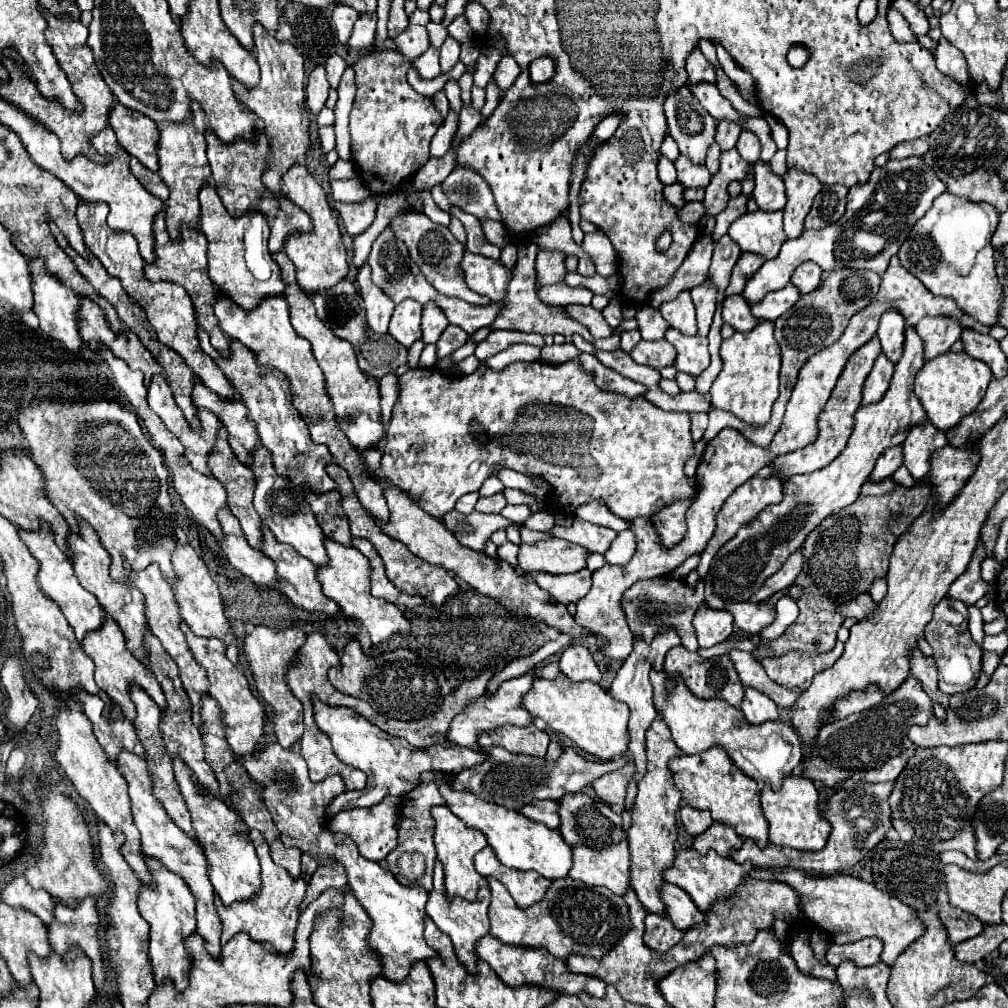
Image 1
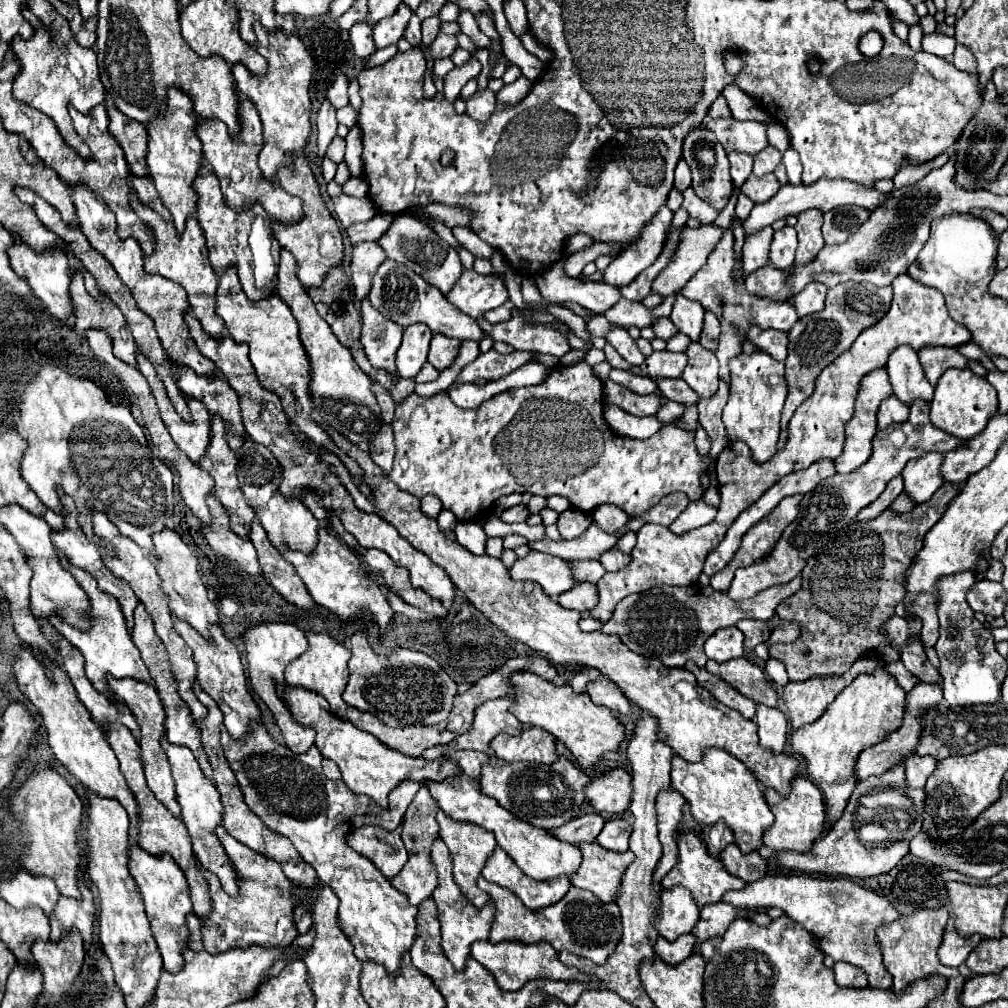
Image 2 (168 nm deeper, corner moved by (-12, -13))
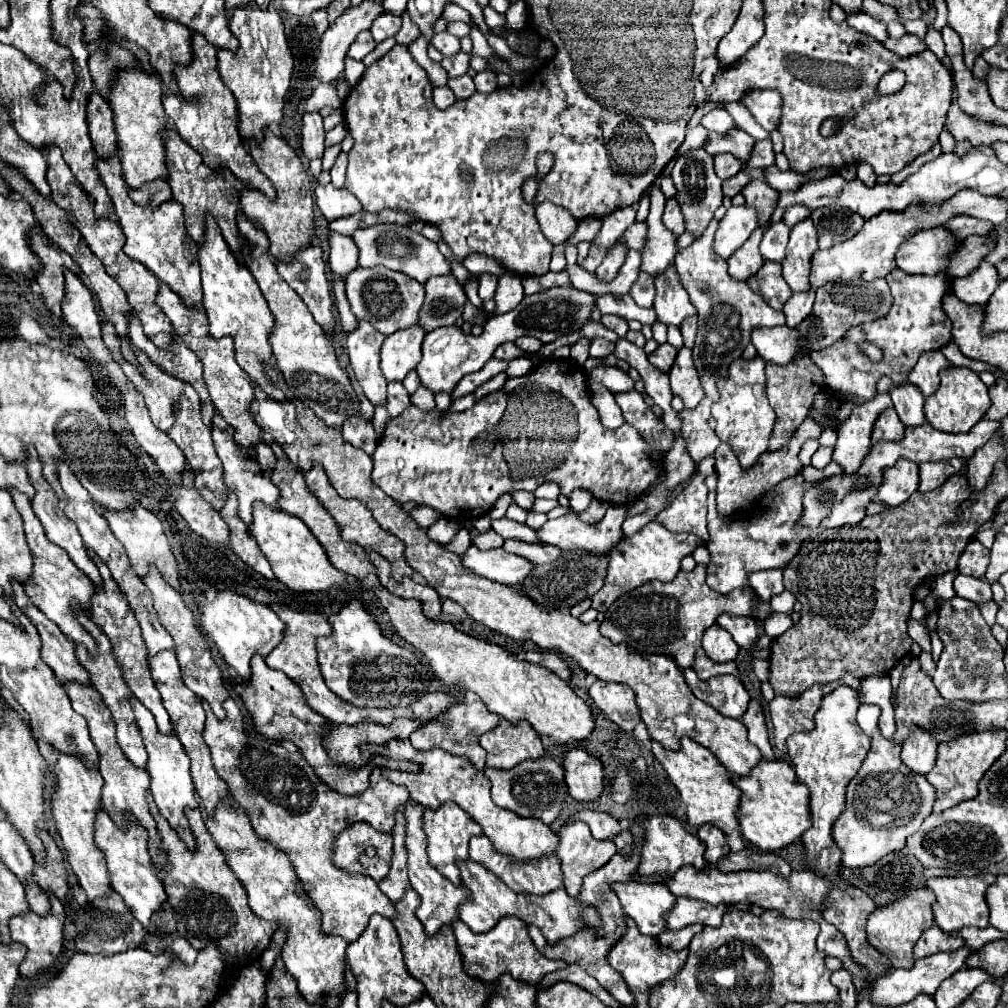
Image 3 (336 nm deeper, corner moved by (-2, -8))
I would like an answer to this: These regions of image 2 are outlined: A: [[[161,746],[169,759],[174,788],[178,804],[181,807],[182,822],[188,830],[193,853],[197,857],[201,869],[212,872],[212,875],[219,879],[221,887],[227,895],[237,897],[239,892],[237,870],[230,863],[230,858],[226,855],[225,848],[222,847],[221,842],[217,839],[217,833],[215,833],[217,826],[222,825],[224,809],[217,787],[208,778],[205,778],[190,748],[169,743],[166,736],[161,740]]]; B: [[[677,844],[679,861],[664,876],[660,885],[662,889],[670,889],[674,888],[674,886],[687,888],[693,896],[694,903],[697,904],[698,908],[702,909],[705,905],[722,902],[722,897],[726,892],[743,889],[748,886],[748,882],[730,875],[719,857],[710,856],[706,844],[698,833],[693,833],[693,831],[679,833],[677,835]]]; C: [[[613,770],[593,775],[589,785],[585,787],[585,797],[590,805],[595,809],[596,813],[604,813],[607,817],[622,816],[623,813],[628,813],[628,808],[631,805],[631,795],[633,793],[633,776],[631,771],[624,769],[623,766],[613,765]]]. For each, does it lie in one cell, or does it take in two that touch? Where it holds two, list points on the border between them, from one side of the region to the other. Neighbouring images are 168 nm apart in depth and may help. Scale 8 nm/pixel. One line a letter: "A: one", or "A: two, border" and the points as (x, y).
A: one
B: one
C: one

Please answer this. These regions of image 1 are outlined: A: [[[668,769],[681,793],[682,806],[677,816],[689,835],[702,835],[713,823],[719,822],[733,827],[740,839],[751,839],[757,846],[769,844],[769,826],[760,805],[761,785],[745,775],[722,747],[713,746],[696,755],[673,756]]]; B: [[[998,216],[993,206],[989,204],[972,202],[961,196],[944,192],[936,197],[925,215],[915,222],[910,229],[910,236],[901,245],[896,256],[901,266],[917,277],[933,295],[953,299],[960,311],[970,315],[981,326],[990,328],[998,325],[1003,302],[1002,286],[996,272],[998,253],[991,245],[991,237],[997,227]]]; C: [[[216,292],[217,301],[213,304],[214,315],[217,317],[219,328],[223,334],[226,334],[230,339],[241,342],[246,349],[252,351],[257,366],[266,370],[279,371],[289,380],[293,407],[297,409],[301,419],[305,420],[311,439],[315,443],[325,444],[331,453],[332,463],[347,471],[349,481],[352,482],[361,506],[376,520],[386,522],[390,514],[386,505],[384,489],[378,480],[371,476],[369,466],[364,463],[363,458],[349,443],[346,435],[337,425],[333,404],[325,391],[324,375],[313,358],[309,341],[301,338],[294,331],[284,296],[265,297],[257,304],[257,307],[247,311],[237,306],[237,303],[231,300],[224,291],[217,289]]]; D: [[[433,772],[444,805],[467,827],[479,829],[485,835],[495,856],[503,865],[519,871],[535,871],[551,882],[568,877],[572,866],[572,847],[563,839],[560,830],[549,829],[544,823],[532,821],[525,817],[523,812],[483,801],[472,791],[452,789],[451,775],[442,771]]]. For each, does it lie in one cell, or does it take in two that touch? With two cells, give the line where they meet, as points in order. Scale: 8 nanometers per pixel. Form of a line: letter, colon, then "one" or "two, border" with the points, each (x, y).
A: two, border (682, 804), (685, 803), (694, 808), (707, 810), (715, 821)
B: one
C: one
D: one

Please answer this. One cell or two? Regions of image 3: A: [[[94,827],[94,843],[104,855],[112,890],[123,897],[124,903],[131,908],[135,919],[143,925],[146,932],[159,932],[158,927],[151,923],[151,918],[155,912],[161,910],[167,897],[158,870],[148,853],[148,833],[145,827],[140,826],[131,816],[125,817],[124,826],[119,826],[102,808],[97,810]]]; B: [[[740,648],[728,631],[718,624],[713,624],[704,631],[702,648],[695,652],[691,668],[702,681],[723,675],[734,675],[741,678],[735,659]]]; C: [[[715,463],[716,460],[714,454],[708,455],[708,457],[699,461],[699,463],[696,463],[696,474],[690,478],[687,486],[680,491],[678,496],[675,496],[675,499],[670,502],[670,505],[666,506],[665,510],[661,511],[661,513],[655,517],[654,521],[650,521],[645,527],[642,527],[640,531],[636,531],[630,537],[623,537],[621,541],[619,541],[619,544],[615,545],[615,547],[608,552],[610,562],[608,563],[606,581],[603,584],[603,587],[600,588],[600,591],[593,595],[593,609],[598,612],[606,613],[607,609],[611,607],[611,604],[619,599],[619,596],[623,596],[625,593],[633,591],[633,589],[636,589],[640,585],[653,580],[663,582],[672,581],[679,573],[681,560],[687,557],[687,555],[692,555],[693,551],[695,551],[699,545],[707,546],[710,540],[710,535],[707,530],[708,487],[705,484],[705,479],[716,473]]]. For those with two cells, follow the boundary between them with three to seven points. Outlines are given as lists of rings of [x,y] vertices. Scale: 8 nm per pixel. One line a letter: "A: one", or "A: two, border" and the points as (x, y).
A: one
B: two, border (701, 648), (715, 662), (734, 660)
C: two, border (654, 521), (656, 520), (662, 526), (674, 532), (691, 532), (702, 544)

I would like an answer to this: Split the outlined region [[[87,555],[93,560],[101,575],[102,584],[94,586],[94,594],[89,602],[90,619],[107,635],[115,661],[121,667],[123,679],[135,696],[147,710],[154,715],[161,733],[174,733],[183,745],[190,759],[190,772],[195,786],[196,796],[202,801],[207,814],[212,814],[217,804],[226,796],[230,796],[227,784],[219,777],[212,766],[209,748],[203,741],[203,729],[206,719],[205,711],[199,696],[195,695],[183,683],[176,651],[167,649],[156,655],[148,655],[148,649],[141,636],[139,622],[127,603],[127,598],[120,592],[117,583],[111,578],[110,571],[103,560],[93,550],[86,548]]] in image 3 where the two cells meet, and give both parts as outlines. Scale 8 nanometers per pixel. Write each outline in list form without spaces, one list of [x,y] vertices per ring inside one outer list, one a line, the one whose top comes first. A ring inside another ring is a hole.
[[[88,548],[86,550],[88,551],[87,555],[89,555],[99,570],[102,579],[100,586],[94,586],[94,594],[91,596],[91,602],[89,602],[90,619],[109,638],[115,661],[121,667],[123,679],[127,683],[128,689],[131,689],[132,696],[135,696],[144,707],[147,707],[147,710],[151,711],[161,733],[174,733],[169,714],[163,707],[161,695],[151,678],[150,667],[147,662],[148,649],[141,636],[139,622],[136,621],[136,617],[127,603],[127,598],[125,598],[123,592],[120,592],[115,580],[111,578],[107,565],[103,563],[103,560],[93,550]]]
[[[167,649],[156,655],[148,655],[147,662],[150,667],[153,684],[161,695],[163,707],[169,714],[174,734],[183,745],[183,749],[190,759],[190,772],[195,786],[196,796],[202,801],[207,814],[212,814],[217,804],[226,796],[230,796],[227,784],[219,777],[212,766],[209,748],[203,741],[203,729],[206,719],[205,711],[201,705],[199,696],[195,695],[183,683],[179,663],[176,659],[176,651]]]

